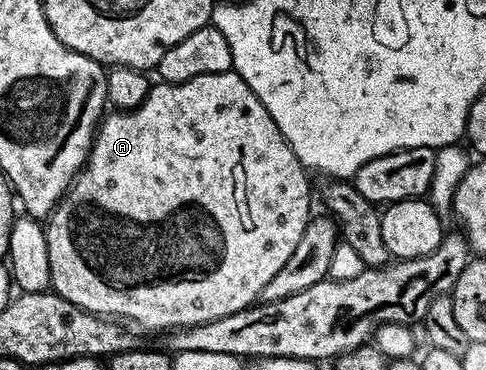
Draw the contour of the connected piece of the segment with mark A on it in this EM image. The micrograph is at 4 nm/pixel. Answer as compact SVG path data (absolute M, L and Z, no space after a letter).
M233 70L195 76L195 80L174 86L169 82L158 81L150 85L143 104L133 110L117 110L102 117L97 137L89 149L89 159L44 223L47 256L51 259L49 284L52 293L63 296L63 300L71 300L71 304L92 314L124 320L134 327L142 326L145 330L160 332L207 324L211 320L246 310L260 299L263 288L275 280L275 272L287 264L291 252L295 252L295 244L299 244L299 239L311 221L308 176L306 167L295 156L291 144L287 144L275 120L271 120L271 112L263 108L259 96L255 96L255 92L251 92L249 85Z

